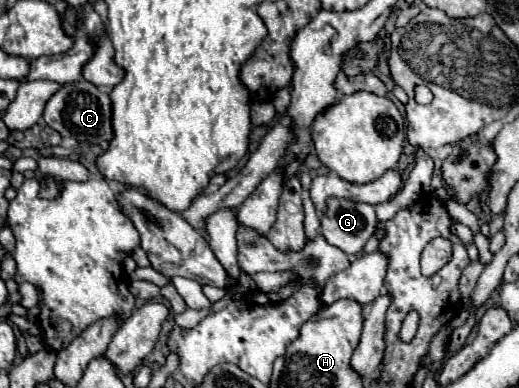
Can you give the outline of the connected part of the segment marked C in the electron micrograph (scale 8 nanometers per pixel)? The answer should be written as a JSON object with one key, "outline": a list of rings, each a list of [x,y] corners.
{"outline":[[[77,80],[71,84],[63,84],[59,92],[51,96],[51,100],[45,106],[43,114],[49,128],[57,130],[61,136],[71,136],[79,144],[89,146],[103,146],[111,142],[113,138],[113,126],[111,126],[111,100],[109,94],[103,94],[97,90],[95,84],[87,80]]]}

